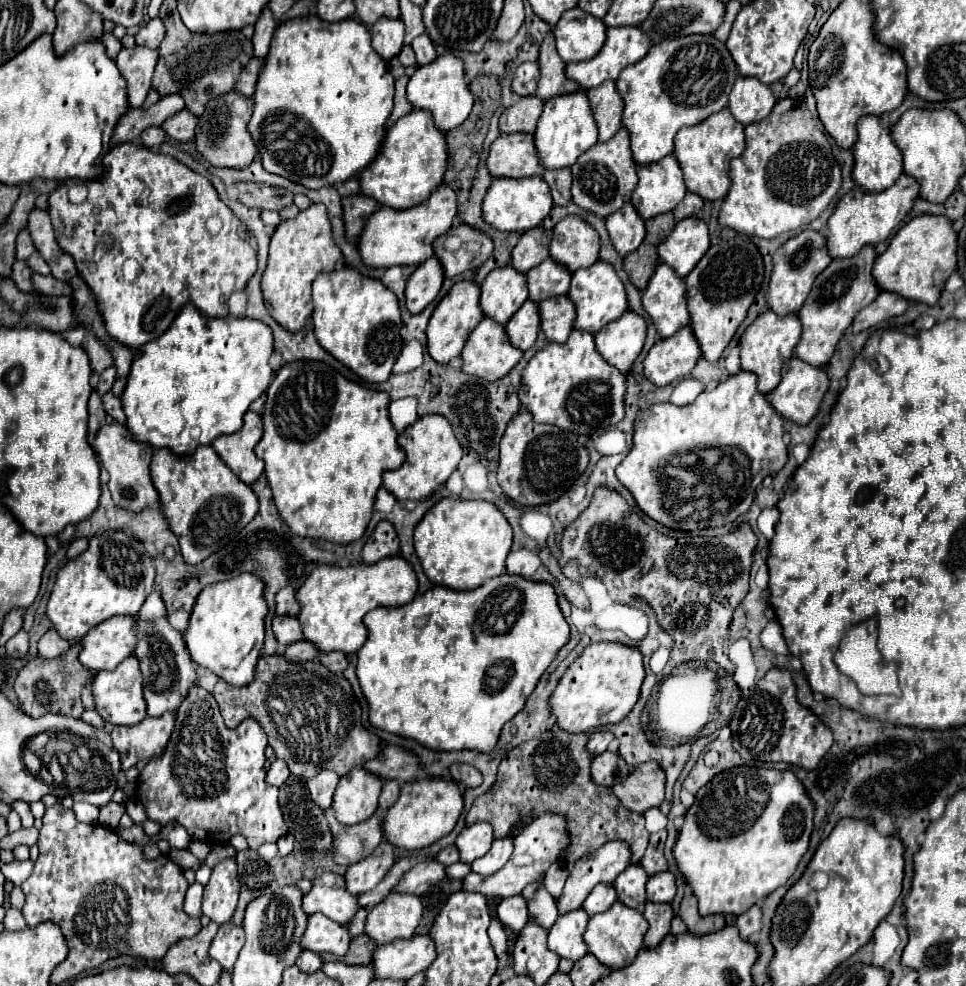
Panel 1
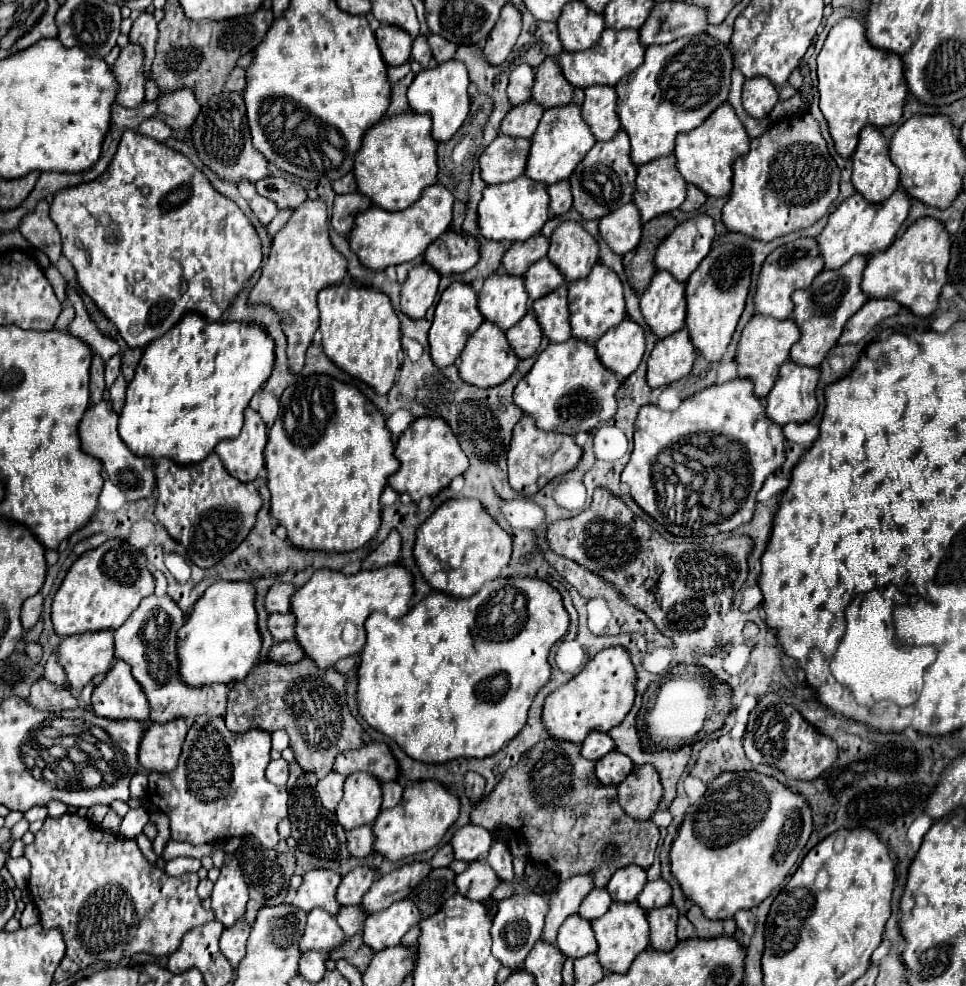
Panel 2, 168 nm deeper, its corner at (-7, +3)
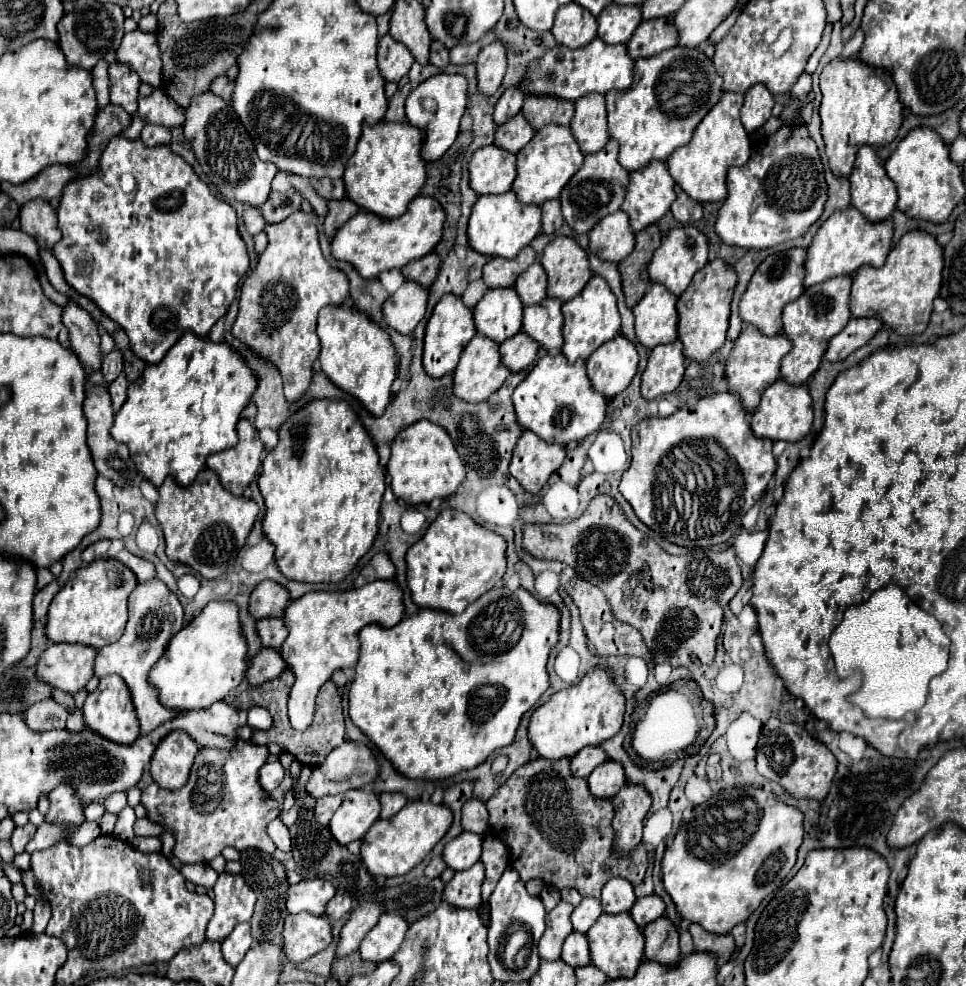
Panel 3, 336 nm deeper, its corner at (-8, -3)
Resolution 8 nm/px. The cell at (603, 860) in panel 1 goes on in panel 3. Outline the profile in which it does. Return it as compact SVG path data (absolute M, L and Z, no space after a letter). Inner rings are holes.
M558 903L548 915L546 915L546 931L540 939L540 957L554 961L560 959L562 955L562 945L566 941L566 937L572 931L572 923L570 923L570 915L572 915L574 907L570 903Z

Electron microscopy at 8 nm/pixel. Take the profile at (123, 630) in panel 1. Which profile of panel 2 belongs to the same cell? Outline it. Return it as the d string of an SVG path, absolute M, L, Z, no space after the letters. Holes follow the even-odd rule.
M95 631L65 637L59 645L59 663L75 691L95 675L107 673L115 661L115 631Z

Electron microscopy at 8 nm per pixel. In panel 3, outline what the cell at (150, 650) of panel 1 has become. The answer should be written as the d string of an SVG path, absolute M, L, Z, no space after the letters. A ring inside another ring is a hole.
M160 579L138 583L134 593L130 593L130 597L128 597L128 623L126 623L122 637L118 641L114 641L112 645L102 647L96 653L94 675L98 679L116 673L126 681L126 685L132 693L132 703L134 703L136 717L140 723L140 735L152 733L164 721L170 721L174 715L178 715L178 713L170 713L170 709L160 705L154 689L148 687L148 671L160 659L160 655L166 651L166 645L170 643L170 639L182 627L184 627L184 609L180 605L178 597Z

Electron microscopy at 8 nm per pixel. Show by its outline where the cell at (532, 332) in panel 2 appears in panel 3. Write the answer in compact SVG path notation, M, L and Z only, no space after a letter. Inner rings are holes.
M520 331L518 335L500 343L500 355L502 355L502 363L512 373L518 373L518 371L528 369L536 361L538 343Z

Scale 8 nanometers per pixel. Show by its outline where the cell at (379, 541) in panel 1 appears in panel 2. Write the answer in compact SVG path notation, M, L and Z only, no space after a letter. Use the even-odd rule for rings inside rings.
M393 529L387 539L363 561L363 569L377 569L385 567L389 563L397 563L401 553L401 535Z

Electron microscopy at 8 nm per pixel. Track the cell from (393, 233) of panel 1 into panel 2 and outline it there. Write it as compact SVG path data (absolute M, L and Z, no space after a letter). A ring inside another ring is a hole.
M435 183L425 189L417 203L403 211L385 211L373 205L365 211L365 215L357 215L357 227L353 227L351 235L351 249L357 251L357 257L369 269L387 269L391 265L413 261L427 251L433 239L449 229L453 219L453 203L453 193L445 185Z

